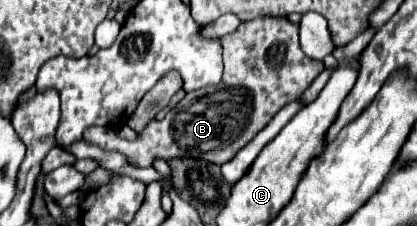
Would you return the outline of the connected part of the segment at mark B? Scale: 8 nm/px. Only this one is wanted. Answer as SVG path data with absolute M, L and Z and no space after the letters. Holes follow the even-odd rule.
M255 18L251 22L241 22L235 32L221 38L221 46L225 62L223 80L209 90L205 88L203 96L201 90L187 92L161 122L151 120L131 142L99 126L85 130L83 138L103 150L121 152L127 162L137 168L151 166L155 158L171 160L183 156L223 166L235 158L287 102L295 102L323 72L323 62L303 54L299 48L299 26L291 24L287 18ZM207 94L213 100L207 98Z

